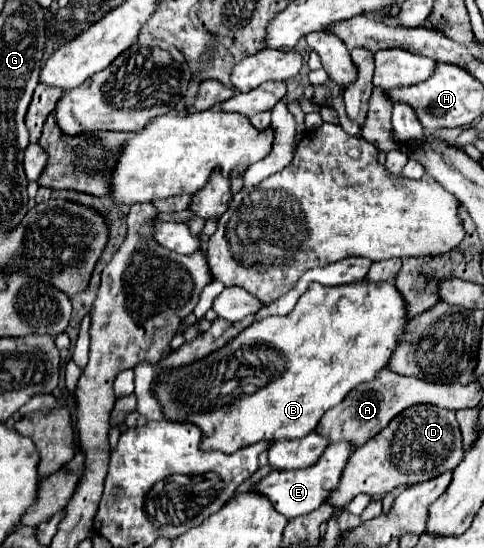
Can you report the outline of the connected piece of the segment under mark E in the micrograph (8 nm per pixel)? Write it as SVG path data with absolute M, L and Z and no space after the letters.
M347 440L333 442L315 466L309 466L309 468L303 468L303 470L297 470L297 472L277 472L277 470L273 470L269 476L265 476L255 486L255 490L265 494L271 500L271 504L275 506L275 510L281 512L287 518L297 518L297 516L309 514L309 512L317 510L321 504L325 504L329 500L329 496L333 494L333 490L337 488L337 484L343 476L345 464L349 462L349 456L353 454L353 450L355 450L355 446L347 444Z

